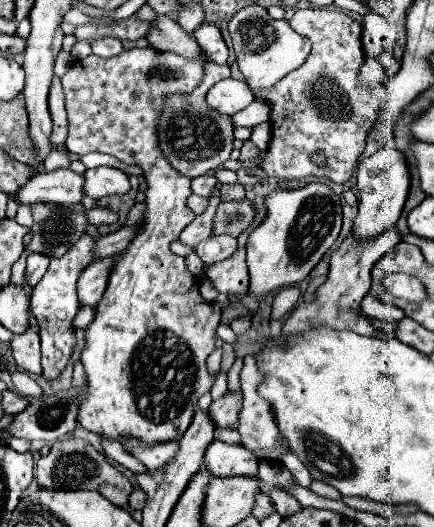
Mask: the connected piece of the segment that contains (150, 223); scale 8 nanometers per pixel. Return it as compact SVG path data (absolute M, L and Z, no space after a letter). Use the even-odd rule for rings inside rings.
M134 47L134 49L124 49L120 55L116 57L108 57L108 59L102 59L102 57L96 57L96 55L88 55L84 59L78 59L68 71L66 75L62 77L62 89L64 89L64 97L66 97L66 111L68 111L68 147L70 151L78 153L78 155L84 155L84 153L90 153L90 151L98 151L98 153L114 155L118 161L122 163L128 163L128 165L138 165L142 171L144 171L144 179L148 183L146 187L146 209L142 213L142 219L138 221L138 229L136 229L136 235L134 239L128 243L128 247L118 255L118 259L114 261L114 267L110 271L110 277L108 277L108 287L102 295L102 301L98 303L96 307L96 315L94 315L94 321L84 329L84 351L82 351L82 363L84 363L84 371L86 371L86 389L82 393L82 401L80 401L80 409L78 409L78 423L88 429L88 431L94 431L94 433L104 433L112 439L118 439L120 435L132 435L132 437L138 437L146 443L154 443L154 441L166 441L166 439L174 439L174 437L180 437L190 421L192 421L192 415L194 415L194 407L196 407L196 401L210 391L210 387L214 385L216 381L216 375L212 375L206 367L206 359L208 355L214 351L214 337L216 337L216 325L220 323L220 311L218 311L218 305L216 303L208 303L202 299L200 291L198 291L198 281L186 271L186 265L184 265L184 257L180 255L174 255L170 251L170 243L172 243L172 235L180 235L180 231L194 221L194 211L186 205L186 199L192 195L192 189L190 189L190 179L182 173L178 173L170 161L166 159L166 155L162 153L160 145L158 145L158 119L164 111L164 103L170 95L184 95L184 93L190 93L194 91L200 83L202 83L202 77L204 77L204 63L206 63L206 57L200 55L196 59L186 59L182 55L176 55L172 51L156 51L152 47Z

